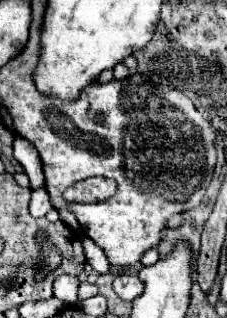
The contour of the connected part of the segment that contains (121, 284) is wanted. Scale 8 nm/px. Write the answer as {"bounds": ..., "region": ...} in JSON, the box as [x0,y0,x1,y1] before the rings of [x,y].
{"bounds":[114,274,144,300],"region":[[[122,274],[114,280],[114,292],[122,298],[122,300],[134,300],[142,294],[144,284],[138,276],[134,274]]]}

